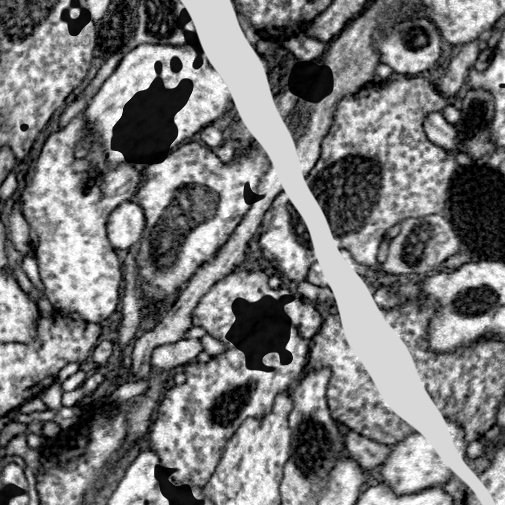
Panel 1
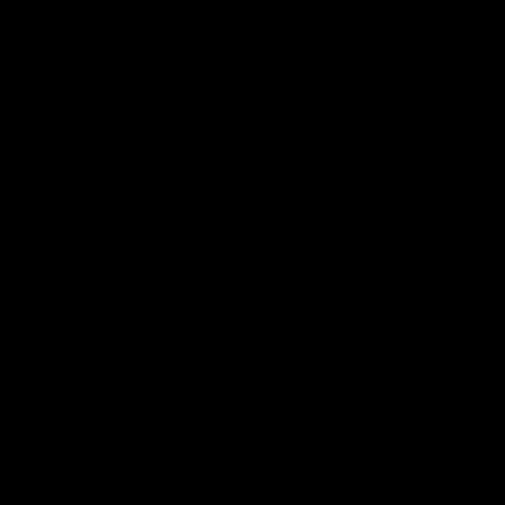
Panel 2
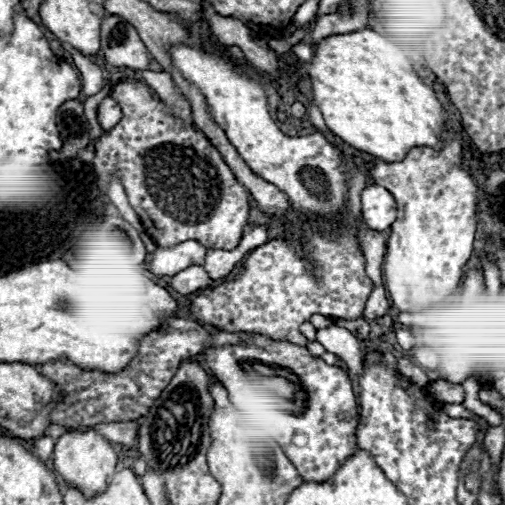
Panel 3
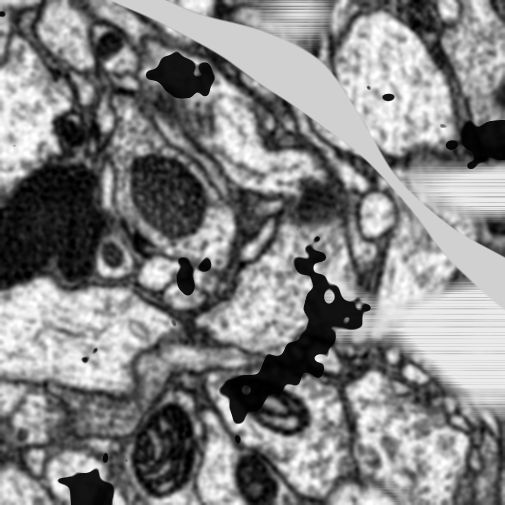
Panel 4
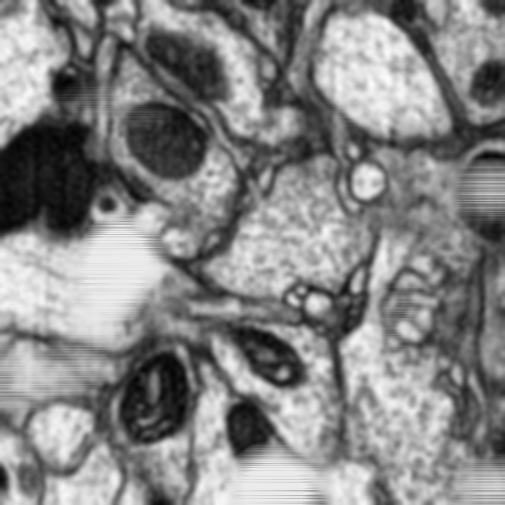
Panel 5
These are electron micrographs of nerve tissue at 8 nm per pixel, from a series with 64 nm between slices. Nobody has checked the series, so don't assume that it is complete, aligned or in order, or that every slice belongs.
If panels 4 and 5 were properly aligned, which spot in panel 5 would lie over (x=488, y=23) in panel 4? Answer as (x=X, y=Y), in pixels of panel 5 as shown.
(x=470, y=12)

